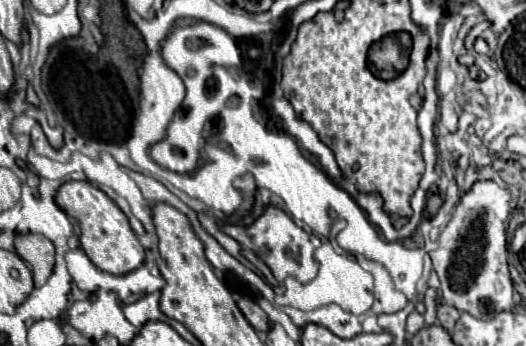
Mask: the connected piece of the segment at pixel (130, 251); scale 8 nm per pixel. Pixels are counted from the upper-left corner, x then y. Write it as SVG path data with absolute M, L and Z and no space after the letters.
M69 180L65 182L59 192L57 198L59 206L71 214L79 226L81 226L81 248L85 250L85 254L91 258L91 262L103 270L103 272L111 272L115 276L121 274L129 274L137 268L143 266L145 262L145 250L141 246L141 242L137 240L135 232L129 226L127 216L121 212L121 208L97 186L89 184L89 182L75 182Z

